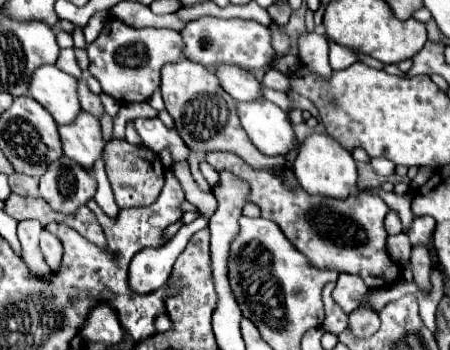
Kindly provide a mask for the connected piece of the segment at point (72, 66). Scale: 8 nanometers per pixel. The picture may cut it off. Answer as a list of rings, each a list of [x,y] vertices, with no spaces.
[[[61,49],[61,55],[59,55],[59,59],[57,59],[55,65],[57,65],[61,71],[71,73],[71,75],[77,77],[77,79],[83,77],[83,71],[81,71],[81,67],[79,67],[79,63],[77,63],[77,57],[75,57],[75,51],[73,51],[73,49]]]

